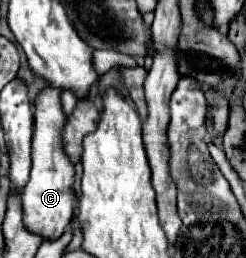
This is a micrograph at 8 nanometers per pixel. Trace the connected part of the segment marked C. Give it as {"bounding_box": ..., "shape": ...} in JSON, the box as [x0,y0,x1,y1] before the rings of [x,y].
{"bounding_box":[21,85,75,239],"shape":[[[47,85],[35,97],[35,133],[33,133],[33,167],[31,177],[21,193],[23,199],[23,221],[33,233],[45,239],[59,239],[73,215],[73,183],[75,183],[75,163],[65,153],[63,129],[67,125],[67,113],[61,105],[63,91],[59,87]]]}

